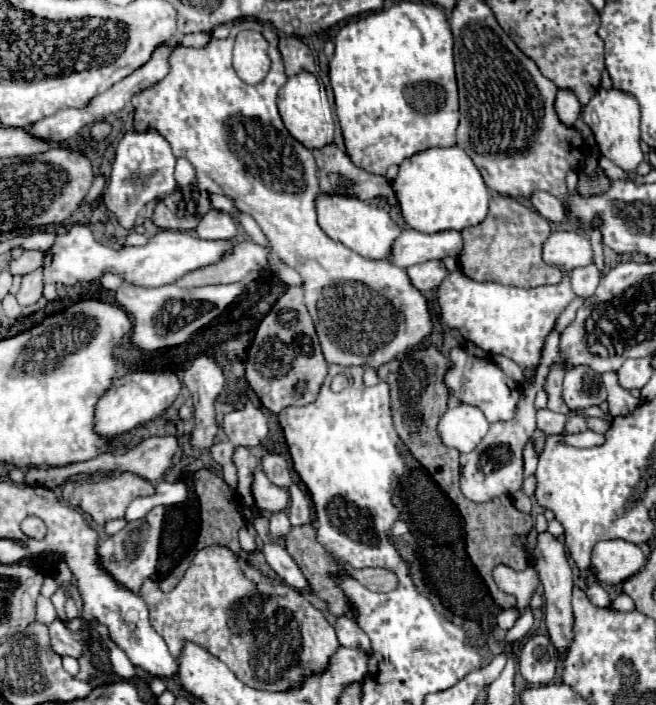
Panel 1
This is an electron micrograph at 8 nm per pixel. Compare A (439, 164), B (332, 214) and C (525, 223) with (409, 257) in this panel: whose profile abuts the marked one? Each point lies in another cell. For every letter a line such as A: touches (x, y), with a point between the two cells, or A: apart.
A: touches (431, 233)
B: touches (393, 242)
C: touches (462, 244)

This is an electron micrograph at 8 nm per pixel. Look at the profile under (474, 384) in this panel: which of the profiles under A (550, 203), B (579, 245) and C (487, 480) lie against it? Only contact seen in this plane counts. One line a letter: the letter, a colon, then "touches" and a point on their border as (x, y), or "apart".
A: apart
B: apart
C: touches (515, 409)

